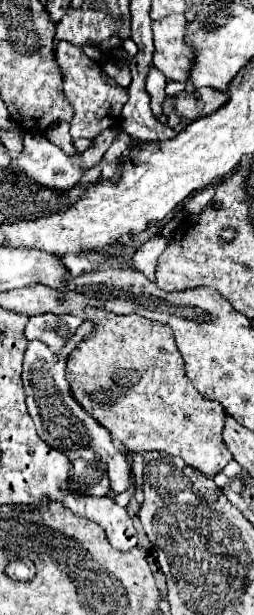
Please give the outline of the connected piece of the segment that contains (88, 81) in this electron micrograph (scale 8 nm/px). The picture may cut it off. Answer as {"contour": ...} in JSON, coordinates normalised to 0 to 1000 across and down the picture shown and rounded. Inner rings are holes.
{"contour":[[[260,68],[228,72],[220,101],[228,101],[228,107],[244,114],[244,127],[252,127],[252,156],[291,172],[291,192],[276,198],[283,202],[283,208],[276,208],[283,224],[370,224],[409,208],[449,205],[449,202],[472,198],[472,182],[480,182],[480,172],[496,166],[488,146],[425,140],[409,133],[402,114],[386,111],[378,101],[339,94],[331,85],[307,75],[260,72]]]}

